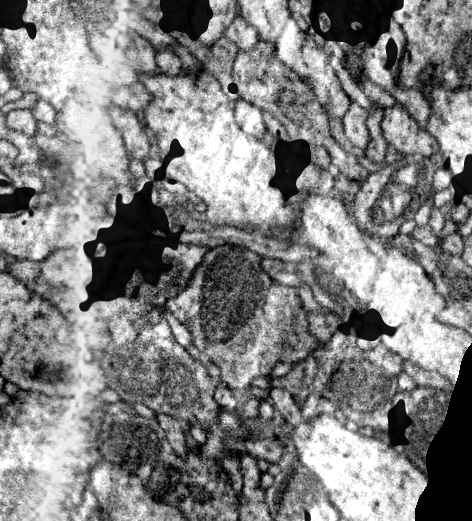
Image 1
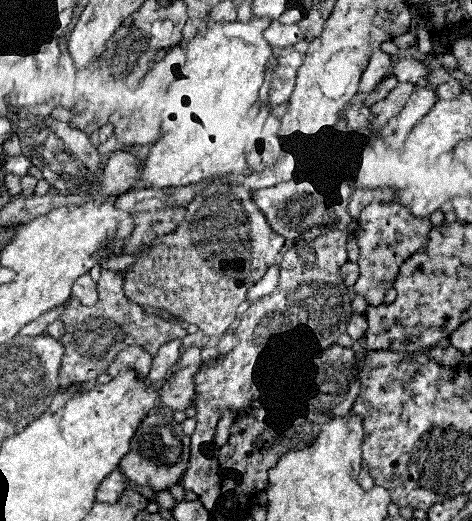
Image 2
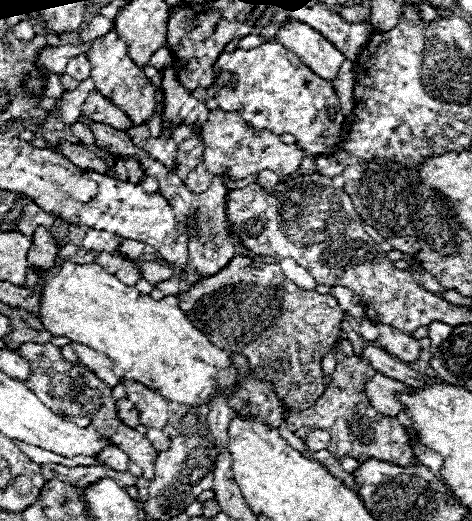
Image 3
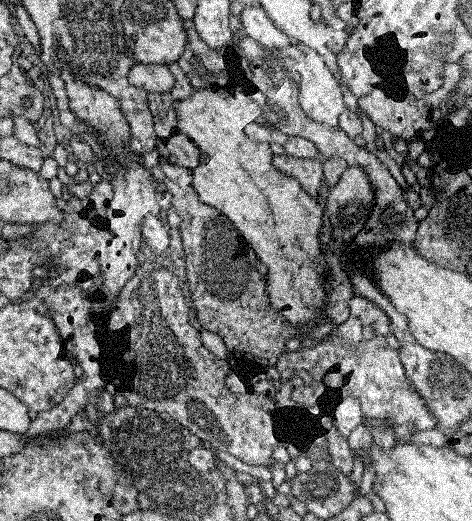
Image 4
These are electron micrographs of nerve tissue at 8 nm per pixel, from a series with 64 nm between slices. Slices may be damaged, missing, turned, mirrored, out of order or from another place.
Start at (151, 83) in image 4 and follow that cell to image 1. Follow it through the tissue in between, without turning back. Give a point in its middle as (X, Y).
(134, 98)

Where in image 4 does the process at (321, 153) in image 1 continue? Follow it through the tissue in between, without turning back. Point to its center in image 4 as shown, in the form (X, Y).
(298, 148)

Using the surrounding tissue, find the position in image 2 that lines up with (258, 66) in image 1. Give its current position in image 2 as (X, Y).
(160, 6)

